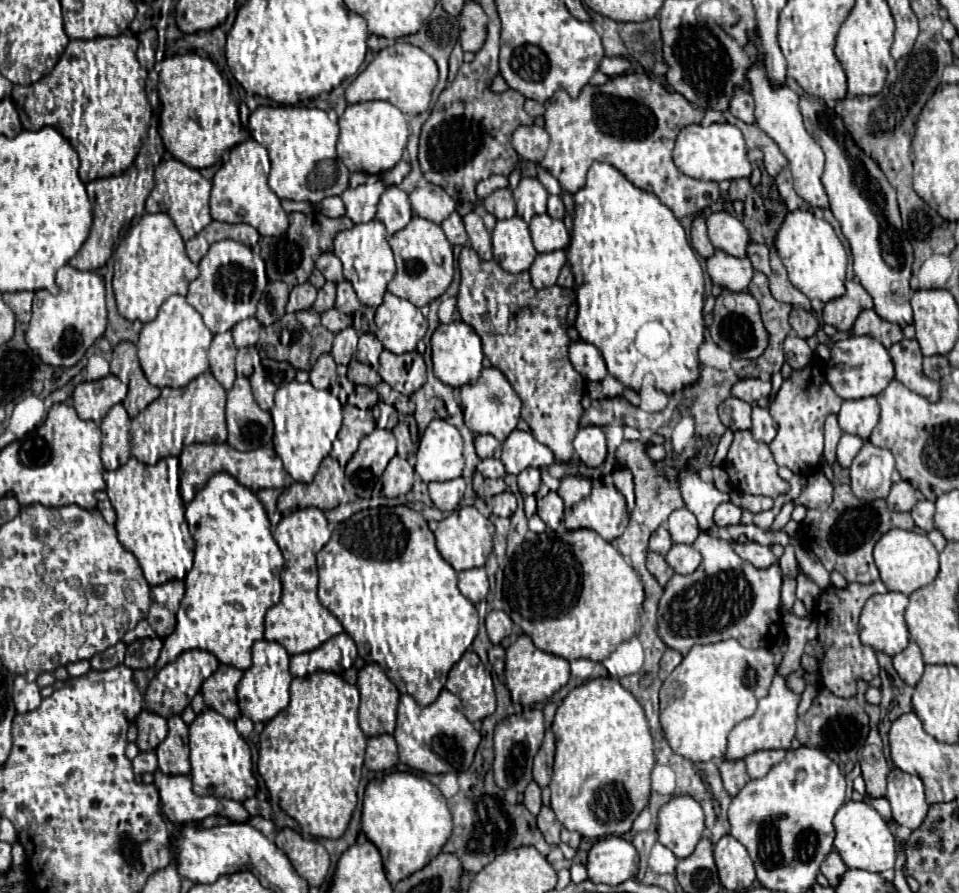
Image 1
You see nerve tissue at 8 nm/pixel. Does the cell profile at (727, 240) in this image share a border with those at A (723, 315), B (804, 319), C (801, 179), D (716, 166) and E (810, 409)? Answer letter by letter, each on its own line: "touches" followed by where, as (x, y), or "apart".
A: apart
B: apart
C: apart
D: apart
E: apart

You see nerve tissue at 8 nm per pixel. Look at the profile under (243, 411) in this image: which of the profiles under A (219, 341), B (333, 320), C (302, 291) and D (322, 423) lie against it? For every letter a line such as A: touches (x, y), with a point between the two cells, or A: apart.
A: touches (232, 385)
B: apart
C: apart
D: touches (273, 426)

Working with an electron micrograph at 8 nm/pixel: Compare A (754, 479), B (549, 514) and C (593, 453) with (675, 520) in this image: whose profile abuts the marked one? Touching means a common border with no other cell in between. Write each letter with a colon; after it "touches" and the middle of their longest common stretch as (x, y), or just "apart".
A: apart
B: apart
C: apart

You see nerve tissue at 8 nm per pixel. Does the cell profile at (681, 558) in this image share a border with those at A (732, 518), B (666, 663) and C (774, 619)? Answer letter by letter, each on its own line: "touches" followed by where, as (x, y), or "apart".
A: apart
B: apart
C: touches (697, 566)

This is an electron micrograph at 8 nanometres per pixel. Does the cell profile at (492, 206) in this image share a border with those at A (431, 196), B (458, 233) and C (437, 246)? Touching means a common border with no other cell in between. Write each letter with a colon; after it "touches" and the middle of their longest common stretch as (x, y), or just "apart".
A: apart
B: apart
C: apart

